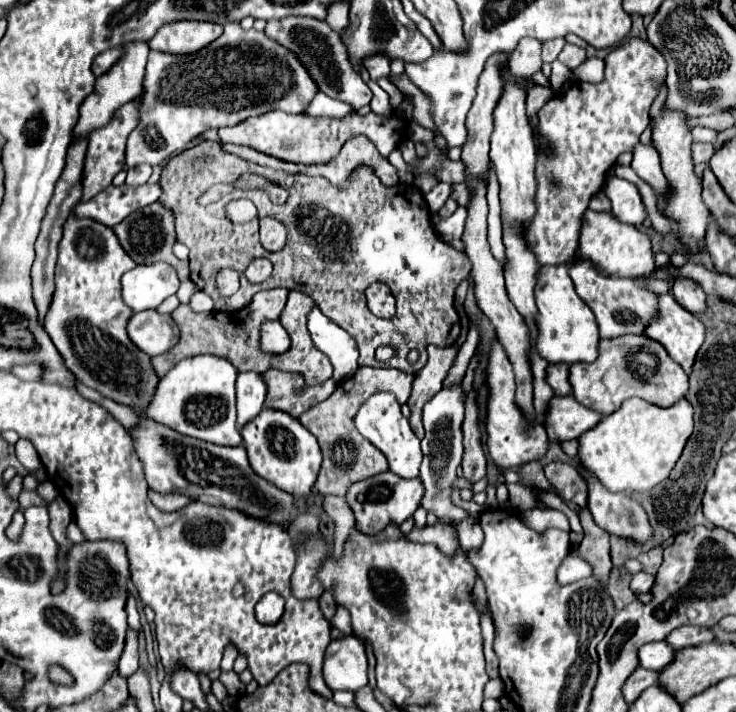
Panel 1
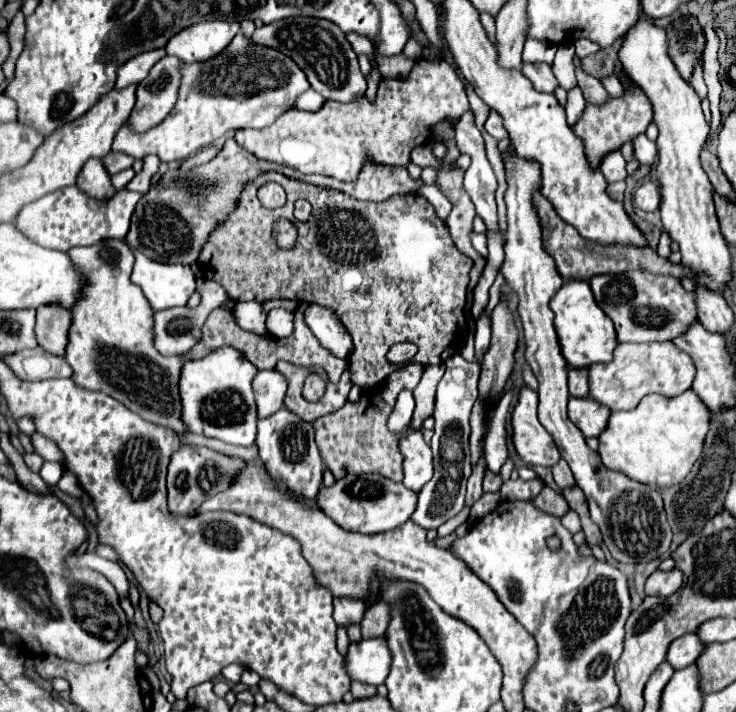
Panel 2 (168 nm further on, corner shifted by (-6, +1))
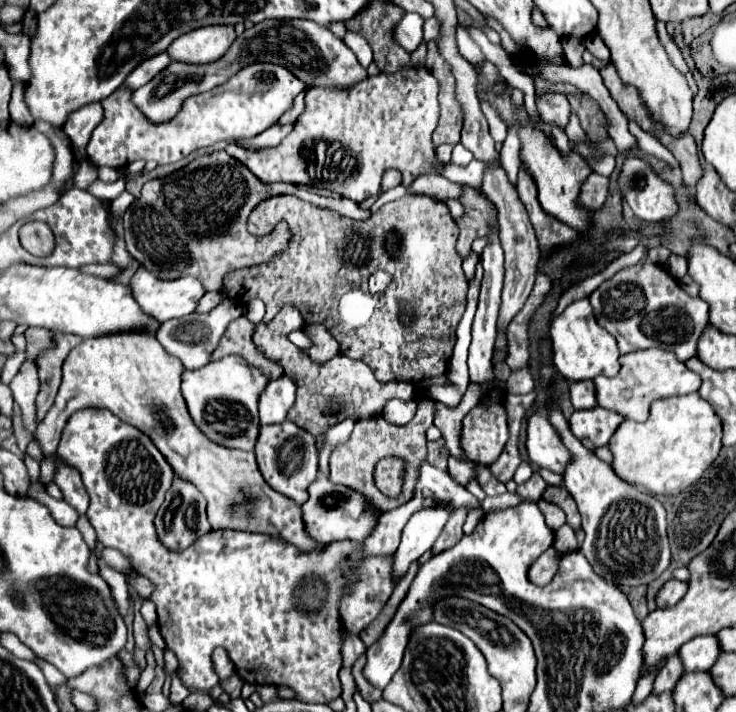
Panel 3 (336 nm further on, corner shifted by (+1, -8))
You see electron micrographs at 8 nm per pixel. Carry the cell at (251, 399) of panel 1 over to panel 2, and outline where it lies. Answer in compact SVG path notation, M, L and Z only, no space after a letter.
M260 370L252 380L252 390L258 406L258 418L268 418L284 406L286 378L276 370Z

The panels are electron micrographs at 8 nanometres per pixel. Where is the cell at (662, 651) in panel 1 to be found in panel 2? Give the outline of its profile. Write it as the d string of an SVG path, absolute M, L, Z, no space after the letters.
M684 634L676 638L672 646L668 646L666 662L674 666L674 670L680 670L694 664L694 660L700 656L702 650L704 650L704 644L698 640L696 634Z

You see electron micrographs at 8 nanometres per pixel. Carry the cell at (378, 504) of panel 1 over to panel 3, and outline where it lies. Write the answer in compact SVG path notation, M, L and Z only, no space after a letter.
M317 479L309 487L309 499L301 505L301 519L305 521L305 531L321 545L335 541L363 541L375 527L379 513L367 505L367 499L349 487L333 485L329 479Z

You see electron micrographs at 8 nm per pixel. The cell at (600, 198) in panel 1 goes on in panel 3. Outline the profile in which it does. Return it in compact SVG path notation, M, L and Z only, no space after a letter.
M591 173L589 179L585 179L585 183L583 183L583 191L579 195L579 203L585 209L589 209L589 211L599 209L605 203L605 199L607 199L607 187L609 187L609 177Z

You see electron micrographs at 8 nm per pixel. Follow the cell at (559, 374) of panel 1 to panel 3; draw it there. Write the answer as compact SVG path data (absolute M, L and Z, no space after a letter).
M575 381L569 383L569 395L575 409L593 409L597 407L595 383L593 381Z

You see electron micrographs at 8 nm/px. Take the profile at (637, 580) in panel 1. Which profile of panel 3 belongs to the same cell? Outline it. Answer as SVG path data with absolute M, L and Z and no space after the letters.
M671 579L663 585L663 589L657 595L657 607L673 607L677 605L687 591L687 583L681 583L677 579Z

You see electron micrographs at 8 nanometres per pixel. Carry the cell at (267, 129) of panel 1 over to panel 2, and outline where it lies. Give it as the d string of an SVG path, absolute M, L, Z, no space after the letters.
M420 58L406 80L382 80L374 104L360 98L348 104L328 100L318 112L292 108L272 126L264 130L236 130L234 138L256 158L296 168L302 174L326 174L350 182L356 180L366 158L378 164L406 166L410 152L428 140L430 128L440 118L456 118L466 110L464 86L450 64Z

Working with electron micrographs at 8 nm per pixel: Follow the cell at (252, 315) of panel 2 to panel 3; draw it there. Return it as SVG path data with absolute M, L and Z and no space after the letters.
M285 305L271 323L257 325L253 341L265 357L277 361L285 369L285 375L289 375L295 381L297 401L293 409L289 411L289 419L297 423L299 427L303 427L305 431L309 431L311 435L325 433L329 427L341 423L347 417L353 417L357 421L357 419L381 415L387 399L393 399L393 397L403 401L413 399L415 387L411 383L403 383L403 381L379 383L373 371L365 363L353 361L345 355L335 355L325 365L313 363L297 345L289 341L289 333L303 327L305 327L305 319L301 311L293 305Z

